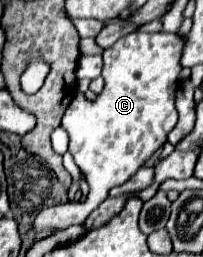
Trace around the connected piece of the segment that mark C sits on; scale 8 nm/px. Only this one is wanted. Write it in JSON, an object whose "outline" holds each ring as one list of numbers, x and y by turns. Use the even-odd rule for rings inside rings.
{"outline":[[128,33,124,39,118,39,112,47,104,51,104,89,96,101,88,101,86,97,74,95,72,103,68,105,62,127,70,137,70,153,76,165,84,171,84,177,89,186,88,199,80,205,54,205,42,209,34,219,34,235,46,229,64,229,70,225,84,223,86,217,108,197,108,191,116,185,126,183,144,163,154,155,158,147,162,147,168,139,168,133,174,129,178,121,178,111,174,107,174,93,180,89,180,71,182,71,182,49,184,41,176,33]]}

